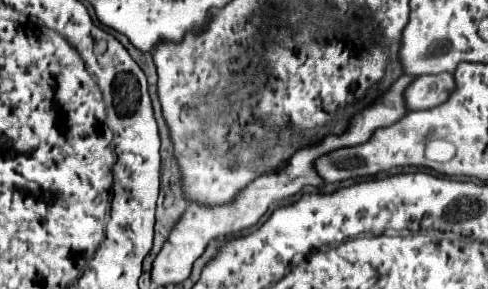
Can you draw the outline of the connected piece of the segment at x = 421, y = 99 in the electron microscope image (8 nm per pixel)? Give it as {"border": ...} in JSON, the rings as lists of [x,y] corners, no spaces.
{"border":[[[443,72],[443,74],[427,74],[415,78],[403,92],[403,102],[407,110],[427,110],[433,106],[439,106],[441,102],[447,100],[451,90],[455,88],[453,76]]]}

